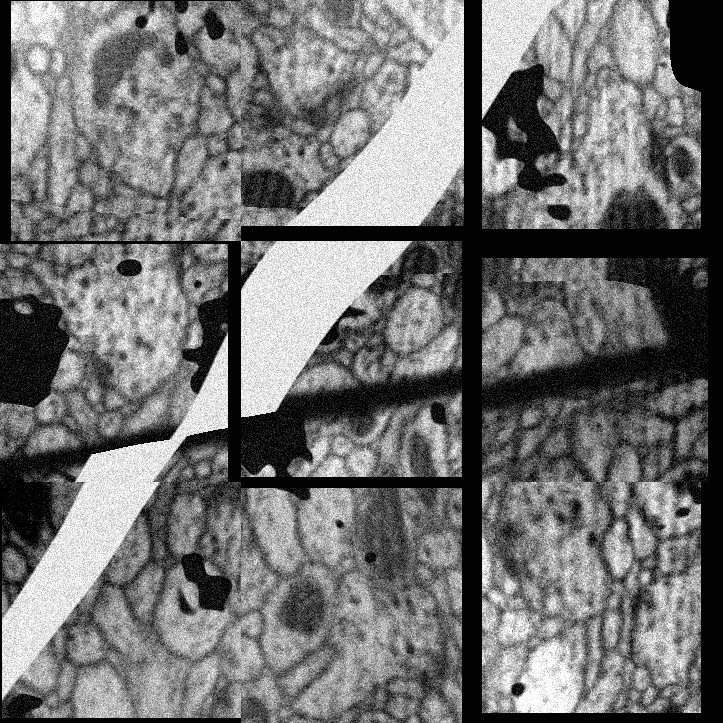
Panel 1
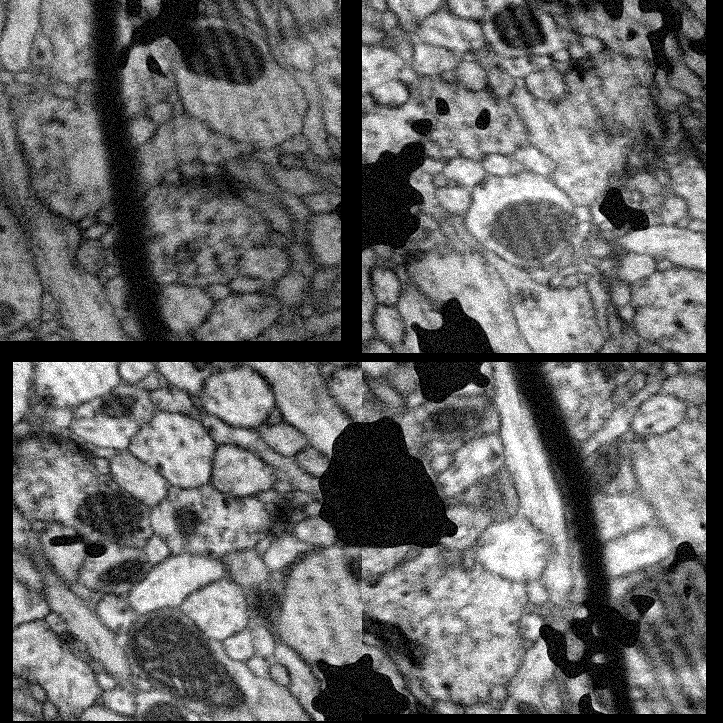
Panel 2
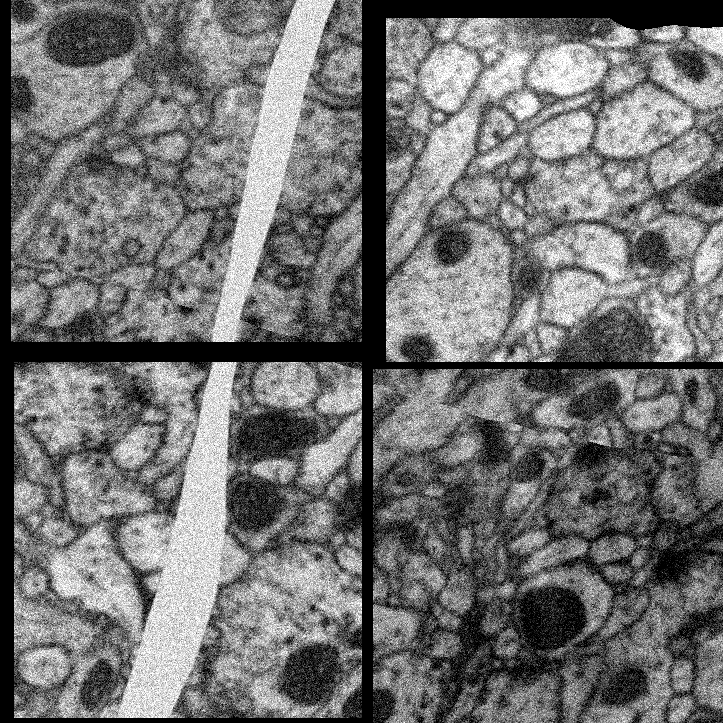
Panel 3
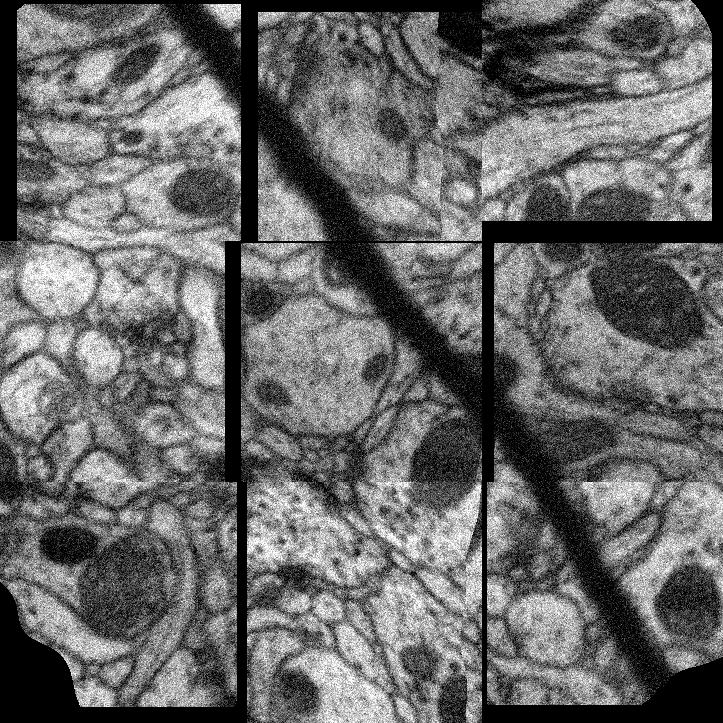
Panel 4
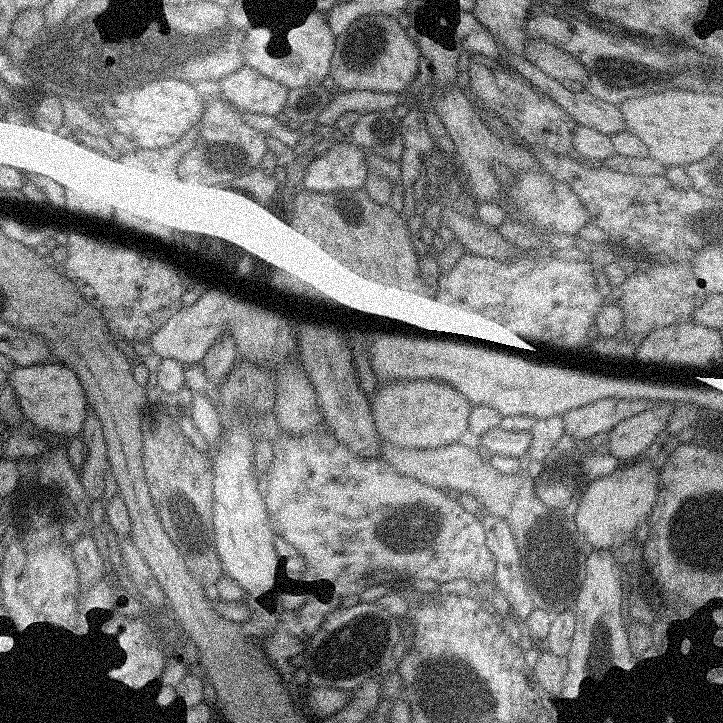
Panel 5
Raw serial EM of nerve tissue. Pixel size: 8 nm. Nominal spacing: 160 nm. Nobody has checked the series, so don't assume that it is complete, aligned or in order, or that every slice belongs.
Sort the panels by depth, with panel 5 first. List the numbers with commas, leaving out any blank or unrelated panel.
5, 4, 1, 3, 2

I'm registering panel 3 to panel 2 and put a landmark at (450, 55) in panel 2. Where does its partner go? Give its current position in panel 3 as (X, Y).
(674, 428)

